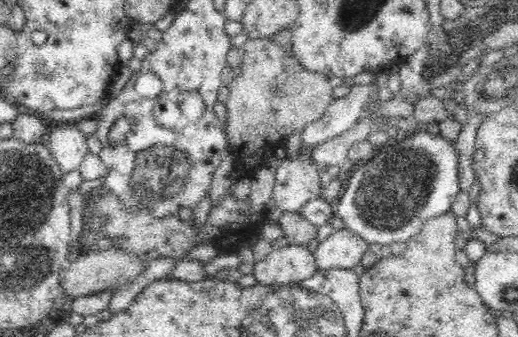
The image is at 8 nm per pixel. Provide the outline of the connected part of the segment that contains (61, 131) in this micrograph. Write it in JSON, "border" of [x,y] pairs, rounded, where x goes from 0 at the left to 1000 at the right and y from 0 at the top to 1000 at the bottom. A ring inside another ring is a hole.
{"border":[[[122,365],[100,371],[87,421],[116,501],[129,516],[151,504],[153,490],[174,454],[166,412],[145,365]]]}

